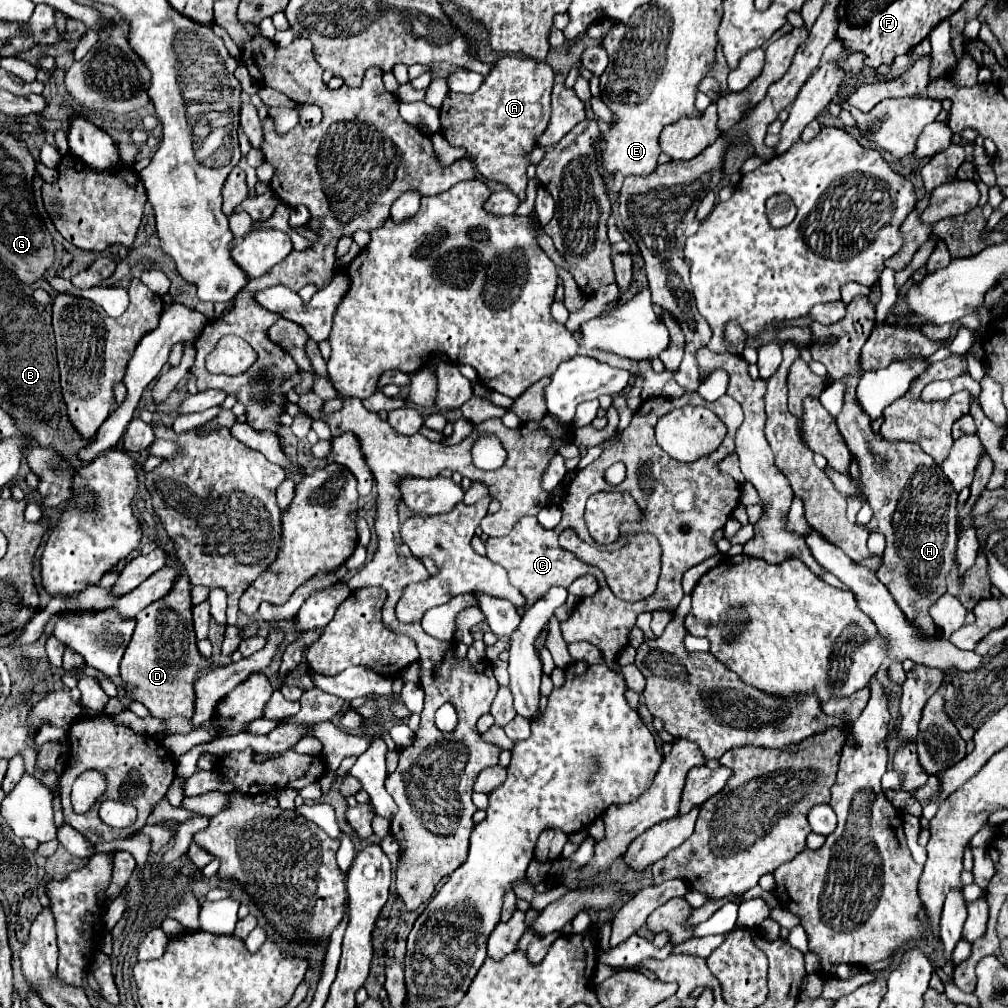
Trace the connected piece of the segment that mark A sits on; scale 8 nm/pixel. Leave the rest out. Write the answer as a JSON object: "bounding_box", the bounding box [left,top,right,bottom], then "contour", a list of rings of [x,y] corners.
{"bounding_box":[439,57,555,197],"contour":[[[501,57],[495,63],[489,77],[485,77],[483,85],[475,93],[463,95],[463,93],[451,91],[445,97],[441,105],[441,131],[439,133],[443,133],[449,145],[465,147],[467,157],[475,163],[477,171],[485,179],[495,179],[503,183],[505,187],[509,187],[511,191],[515,191],[519,197],[523,197],[525,187],[527,187],[525,171],[531,165],[527,155],[537,145],[537,135],[541,135],[541,131],[545,131],[545,127],[549,125],[553,83],[555,83],[555,73],[547,63],[527,59],[527,57]]]}

